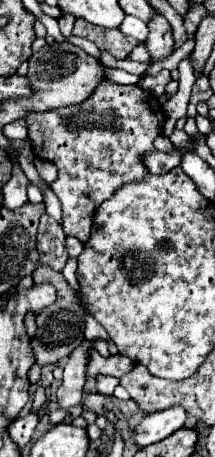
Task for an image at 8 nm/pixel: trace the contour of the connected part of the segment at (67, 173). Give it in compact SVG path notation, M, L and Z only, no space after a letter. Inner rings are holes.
M102 79L98 91L86 99L86 103L78 103L78 107L60 107L54 111L34 111L26 115L28 135L32 141L34 155L46 159L58 167L58 177L50 185L62 205L62 225L64 233L86 243L92 231L96 209L118 191L124 183L142 181L148 177L146 167L142 167L142 151L154 151L154 139L162 135L164 129L164 109L158 103L156 95L140 89L138 85L118 85L114 81Z

